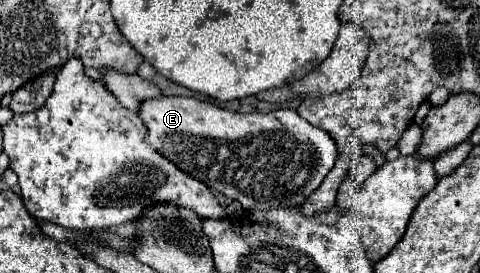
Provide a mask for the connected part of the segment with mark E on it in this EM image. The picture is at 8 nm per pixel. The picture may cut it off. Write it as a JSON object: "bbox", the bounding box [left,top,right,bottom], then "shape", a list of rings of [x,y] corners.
{"bbox":[138,97,336,209],"shape":[[[154,97],[146,99],[138,107],[142,123],[146,123],[144,141],[152,149],[160,151],[180,171],[202,181],[210,189],[224,193],[230,199],[242,203],[244,209],[268,209],[302,205],[310,193],[314,193],[336,161],[336,143],[320,127],[314,127],[302,119],[294,109],[276,109],[270,113],[234,113],[208,101],[194,97]]]}

